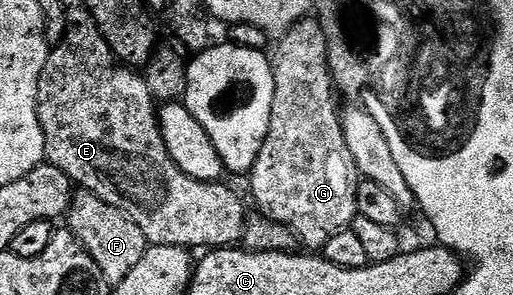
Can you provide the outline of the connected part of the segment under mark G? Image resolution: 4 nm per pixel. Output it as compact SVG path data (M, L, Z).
M306 17L299 23L293 25L278 40L279 48L276 49L275 55L271 59L271 68L273 69L273 113L269 121L269 133L261 145L261 153L257 153L257 161L251 167L249 178L251 178L251 195L255 198L258 214L269 217L289 229L293 229L296 240L303 243L307 249L321 249L337 233L348 230L351 222L355 220L359 210L357 209L357 189L361 182L361 176L357 165L353 161L353 153L349 153L349 145L345 141L343 132L343 121L341 118L341 107L335 104L337 92L331 81L331 70L327 64L327 46L325 45L325 33L323 27L319 24L318 18Z

